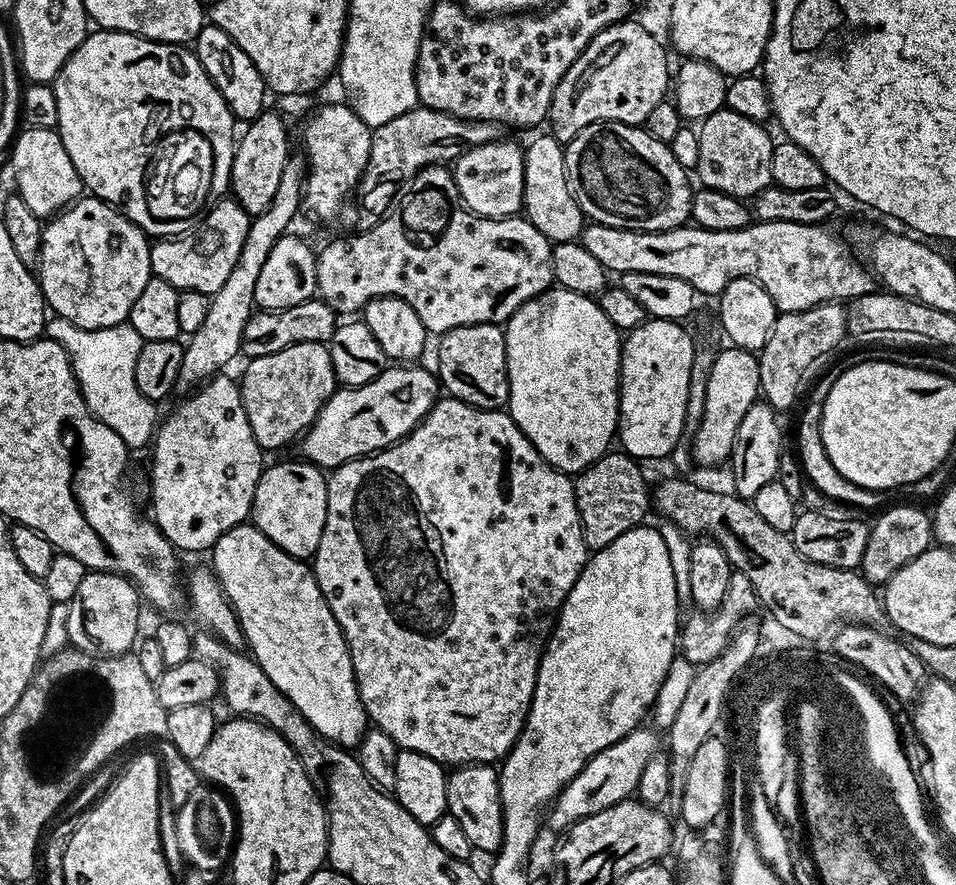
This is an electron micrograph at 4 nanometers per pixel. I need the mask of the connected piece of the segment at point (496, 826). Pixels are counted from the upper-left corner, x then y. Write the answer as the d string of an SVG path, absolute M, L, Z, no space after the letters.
M466 764L448 772L448 815L462 826L477 853L500 851L504 840L504 815L500 801L500 773L490 764Z

